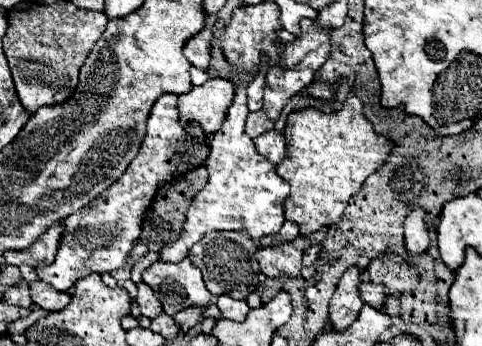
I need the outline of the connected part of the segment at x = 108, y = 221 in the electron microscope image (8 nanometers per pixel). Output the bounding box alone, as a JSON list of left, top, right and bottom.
[29,94,210,312]

